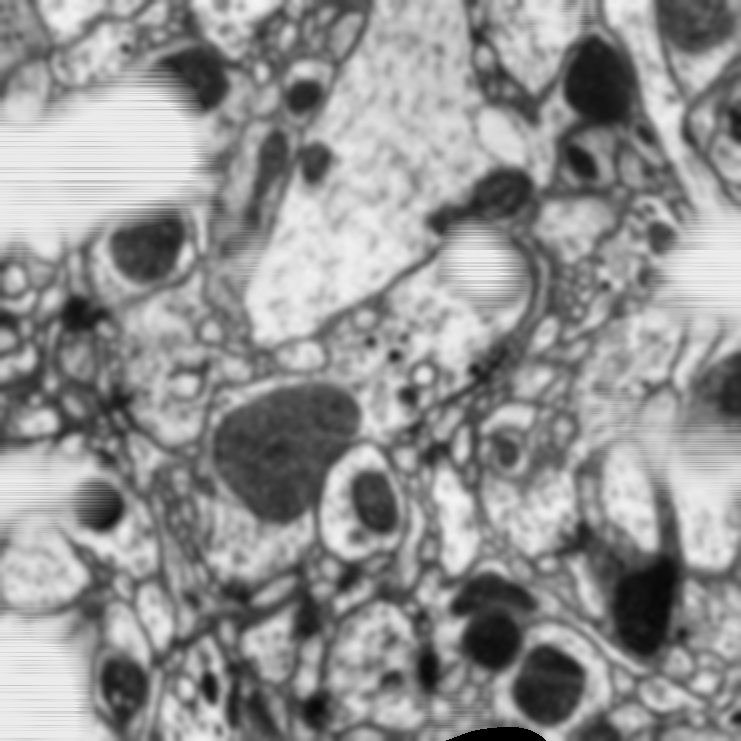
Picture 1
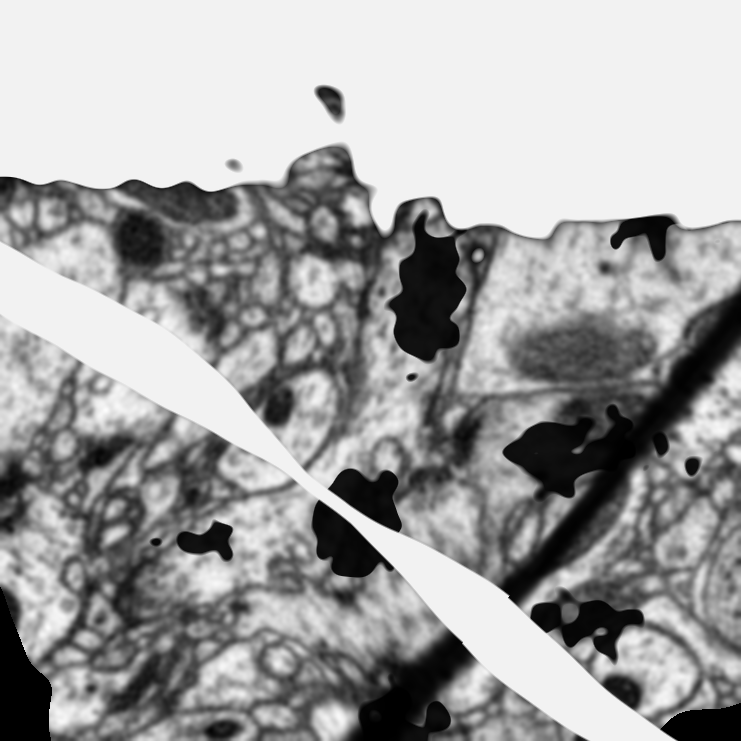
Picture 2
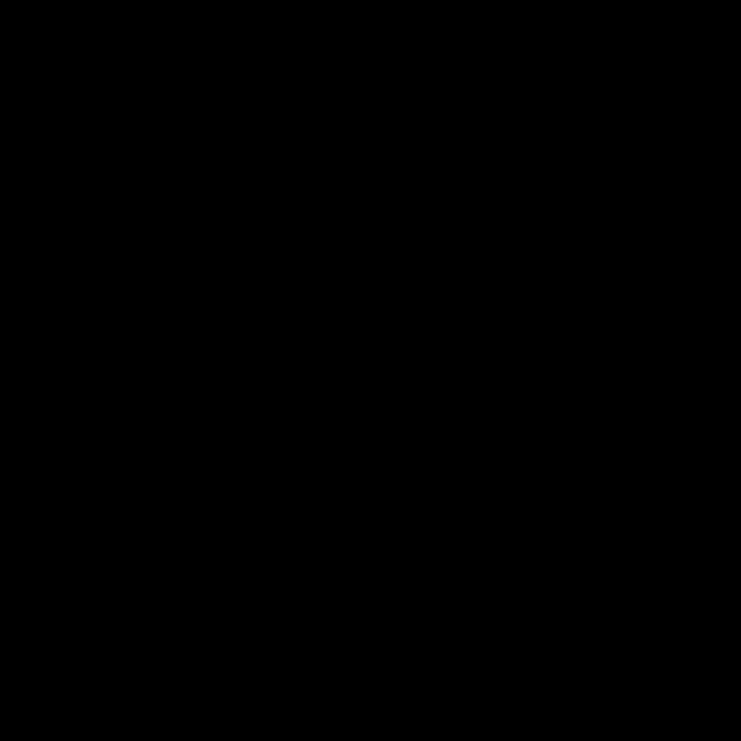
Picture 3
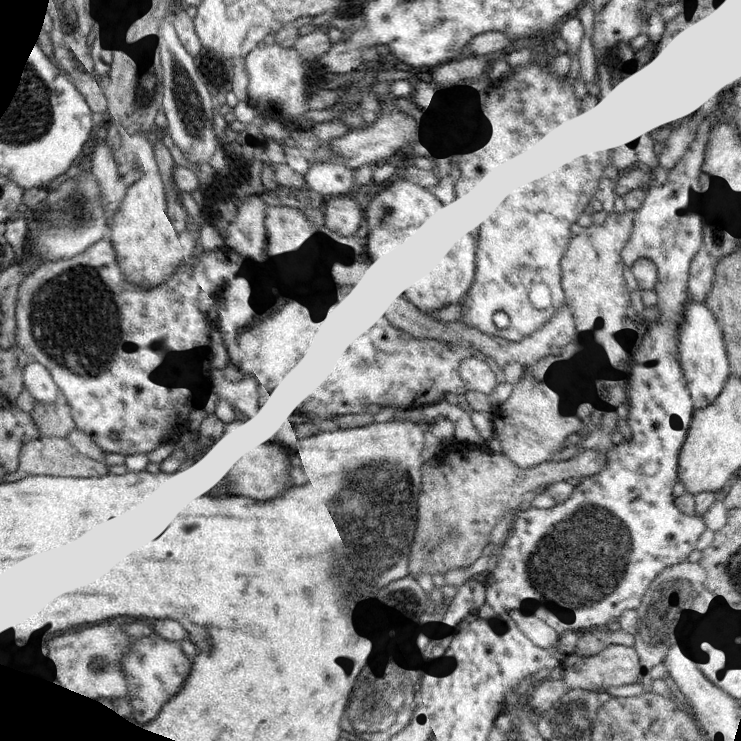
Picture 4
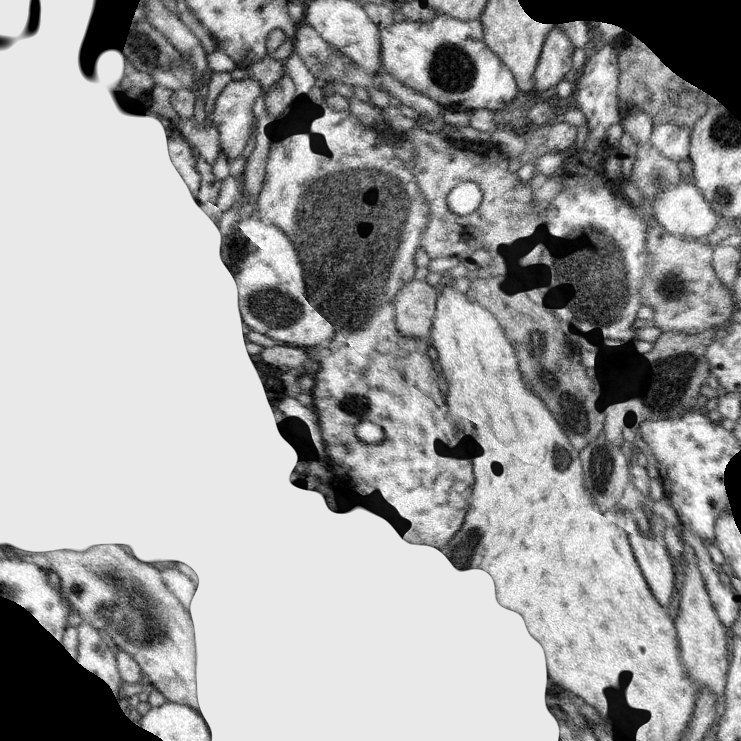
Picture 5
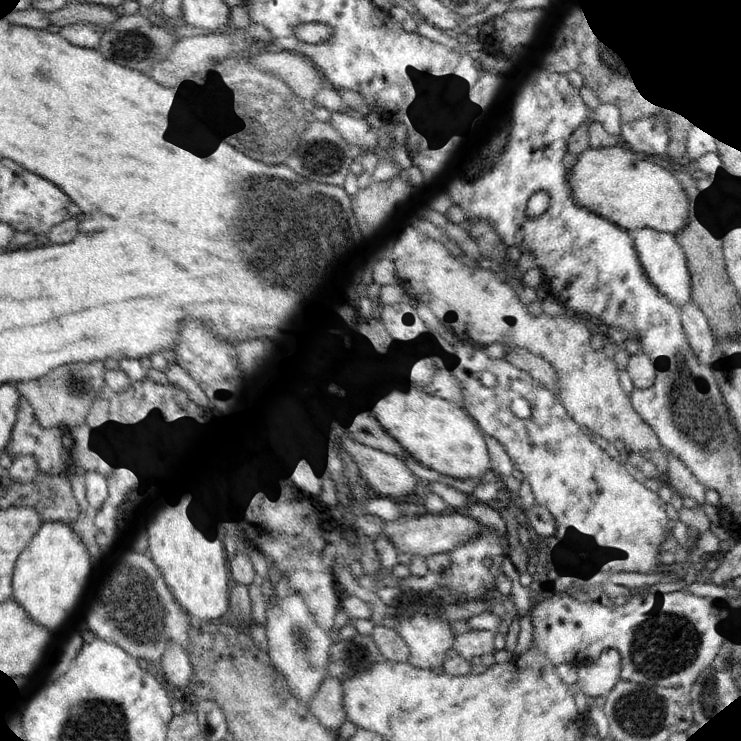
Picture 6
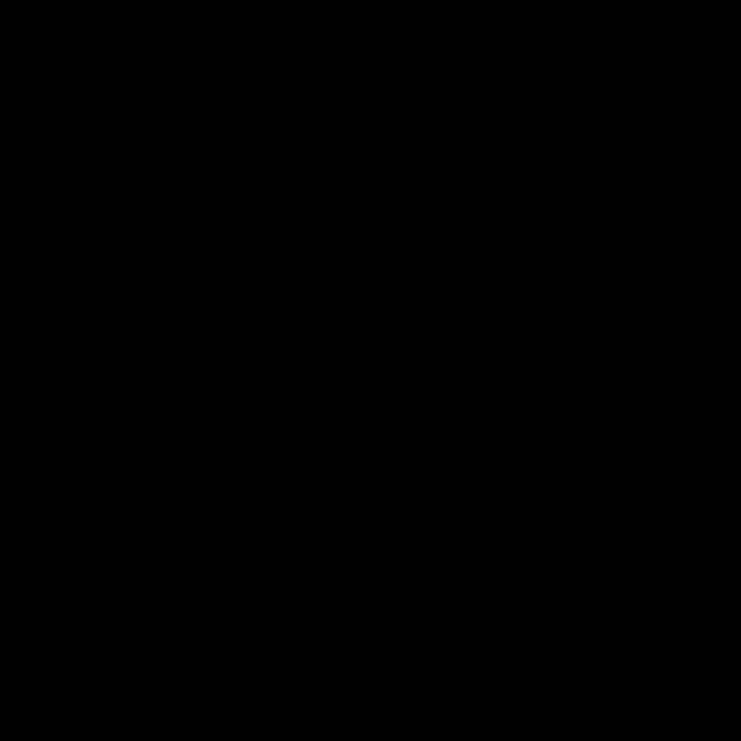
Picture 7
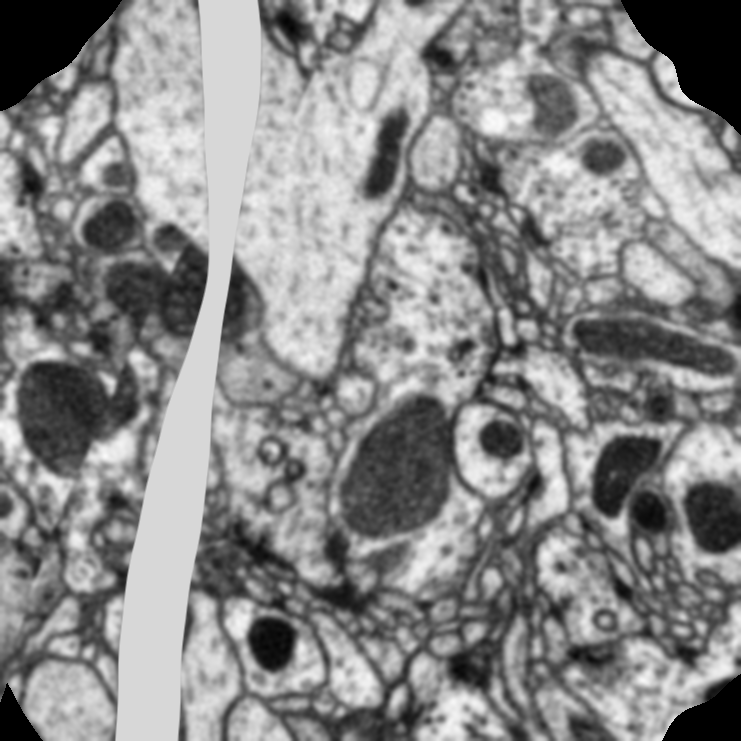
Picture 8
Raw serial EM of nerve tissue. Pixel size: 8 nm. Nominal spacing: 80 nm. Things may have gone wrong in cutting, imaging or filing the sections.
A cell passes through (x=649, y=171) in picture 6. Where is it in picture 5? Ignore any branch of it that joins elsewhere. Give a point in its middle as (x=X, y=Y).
(x=516, y=17)

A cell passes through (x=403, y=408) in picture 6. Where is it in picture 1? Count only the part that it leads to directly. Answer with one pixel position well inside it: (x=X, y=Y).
(x=362, y=506)

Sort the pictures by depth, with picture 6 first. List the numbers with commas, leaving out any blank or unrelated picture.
6, 4, 2, 8, 5, 1

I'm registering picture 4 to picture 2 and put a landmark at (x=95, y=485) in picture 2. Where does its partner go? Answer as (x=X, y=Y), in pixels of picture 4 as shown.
(x=371, y=71)

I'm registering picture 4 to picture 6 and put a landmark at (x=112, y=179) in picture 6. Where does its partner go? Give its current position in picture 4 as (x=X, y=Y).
(x=246, y=676)

